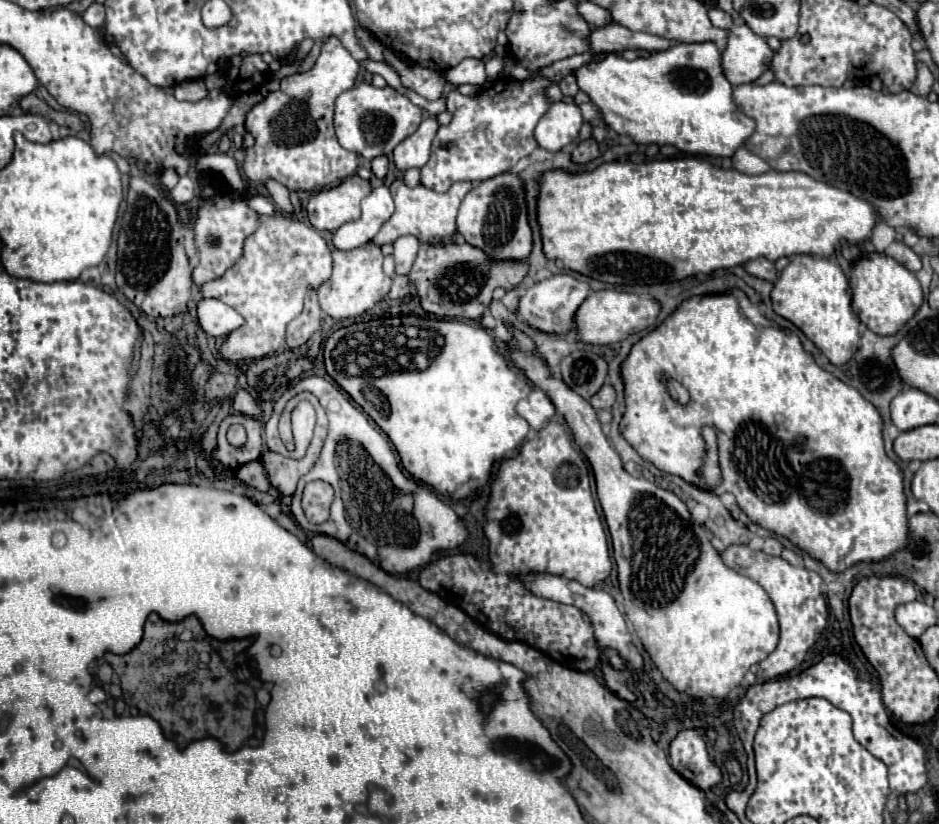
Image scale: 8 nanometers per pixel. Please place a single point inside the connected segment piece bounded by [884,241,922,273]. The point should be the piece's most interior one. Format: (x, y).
(902, 253)

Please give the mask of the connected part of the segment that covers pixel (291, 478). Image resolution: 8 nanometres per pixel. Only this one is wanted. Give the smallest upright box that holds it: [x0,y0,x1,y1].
[260,449,320,497]

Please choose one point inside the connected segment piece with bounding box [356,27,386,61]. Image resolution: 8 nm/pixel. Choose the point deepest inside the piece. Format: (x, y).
(373, 46)

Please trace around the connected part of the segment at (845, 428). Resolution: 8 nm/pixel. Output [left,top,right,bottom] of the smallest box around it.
[620,289,908,571]

